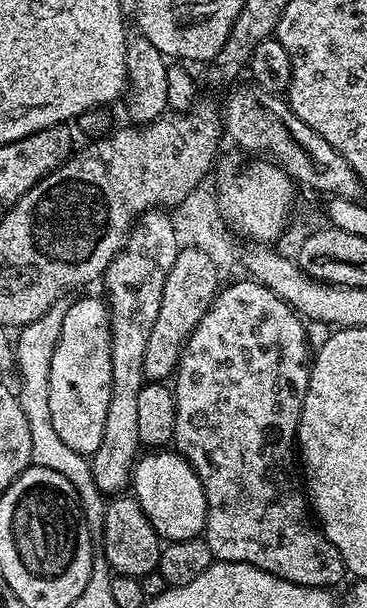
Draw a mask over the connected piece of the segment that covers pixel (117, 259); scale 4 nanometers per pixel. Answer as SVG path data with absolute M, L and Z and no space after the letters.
M151 210L137 217L126 245L114 256L113 262L104 273L106 293L104 299L110 310L110 349L112 350L112 399L108 402L108 415L104 420L104 438L100 446L89 457L92 478L98 489L104 494L122 494L127 491L132 480L134 465L140 456L140 430L138 427L138 399L142 385L147 383L144 375L144 354L152 346L152 337L156 318L160 314L160 298L164 294L164 278L176 262L180 241L173 230L171 213L166 210Z

